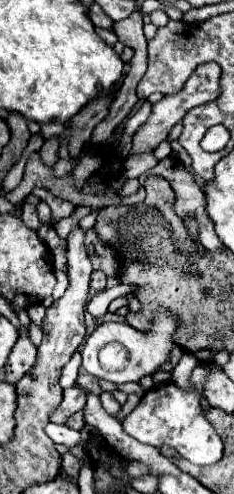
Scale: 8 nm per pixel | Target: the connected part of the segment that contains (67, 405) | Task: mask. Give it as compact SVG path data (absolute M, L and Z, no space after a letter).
M68 387L64 389L64 399L60 403L60 407L54 411L54 415L50 417L50 421L64 425L76 411L82 411L86 403L86 395L82 395L82 391L78 387Z

